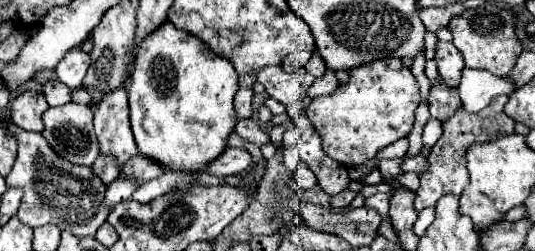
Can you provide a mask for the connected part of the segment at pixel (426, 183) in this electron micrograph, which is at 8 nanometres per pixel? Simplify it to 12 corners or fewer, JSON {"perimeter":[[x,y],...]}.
{"perimeter":[[507,97],[457,109],[429,153],[417,213],[467,185],[469,145],[515,133]]}

